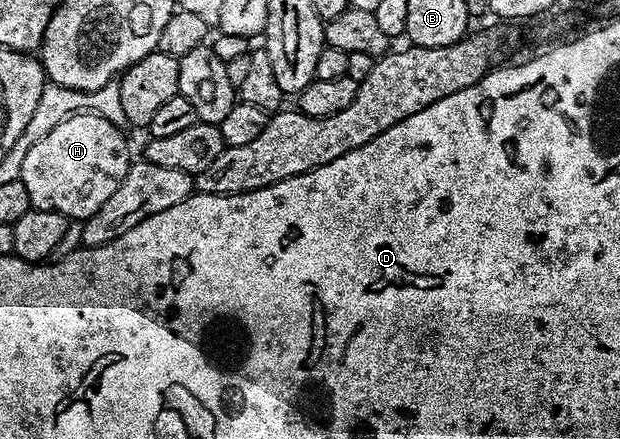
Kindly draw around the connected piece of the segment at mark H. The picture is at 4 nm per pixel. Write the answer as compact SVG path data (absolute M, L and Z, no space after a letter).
M79 112L54 126L50 134L38 138L34 146L26 153L26 158L22 158L20 167L20 181L26 186L30 193L30 202L33 208L50 210L63 216L67 216L69 221L83 222L89 216L94 215L98 206L122 186L122 178L126 178L128 165L133 163L134 156L128 153L128 140L124 137L125 129L119 124L110 122L93 112Z

